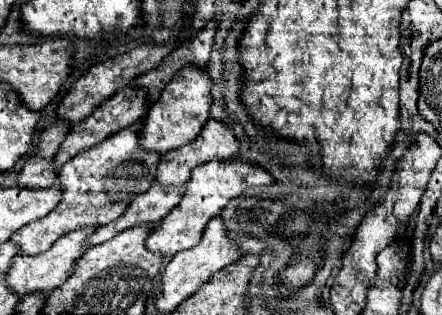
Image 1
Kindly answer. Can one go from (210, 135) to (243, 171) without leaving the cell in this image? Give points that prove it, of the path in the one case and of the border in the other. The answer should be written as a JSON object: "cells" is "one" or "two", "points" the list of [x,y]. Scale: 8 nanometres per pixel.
{"cells":"two","points":[[186,186],[193,170],[200,165],[213,160],[230,160],[232,157],[237,156]]}

